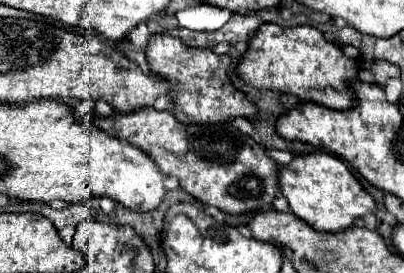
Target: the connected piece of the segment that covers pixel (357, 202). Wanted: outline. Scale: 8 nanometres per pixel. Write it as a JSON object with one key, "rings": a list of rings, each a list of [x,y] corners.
{"rings":[[[329,152],[297,154],[287,166],[279,168],[279,186],[291,212],[319,232],[339,232],[353,226],[355,218],[375,212],[375,200],[363,190],[349,168]]]}

